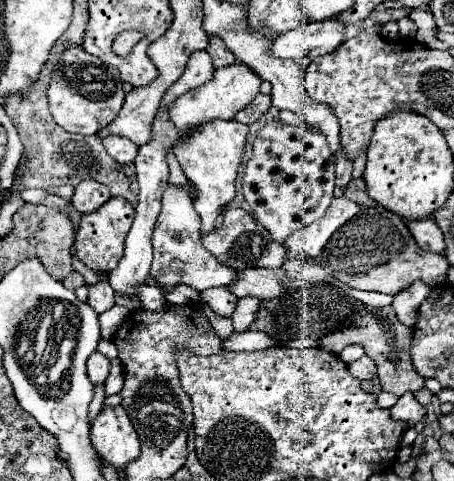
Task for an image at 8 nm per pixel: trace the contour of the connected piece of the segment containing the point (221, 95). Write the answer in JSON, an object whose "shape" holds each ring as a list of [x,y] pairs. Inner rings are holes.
{"shape":[[[232,64],[226,68],[218,68],[214,70],[212,80],[208,80],[206,84],[194,88],[192,92],[182,94],[174,106],[170,108],[170,118],[176,124],[176,128],[180,130],[180,136],[186,136],[190,130],[194,130],[198,124],[206,122],[206,120],[232,120],[234,114],[238,110],[242,110],[244,106],[248,106],[254,96],[260,92],[260,76],[246,64]]]}

